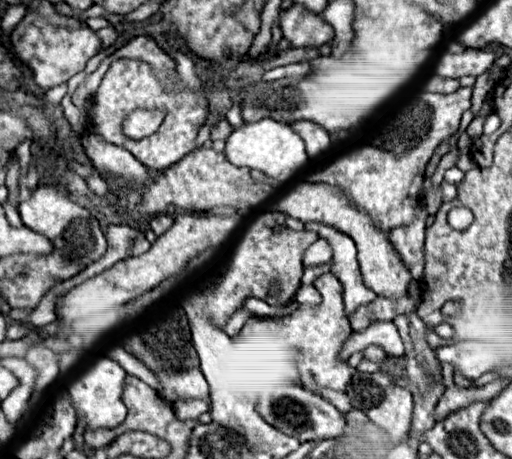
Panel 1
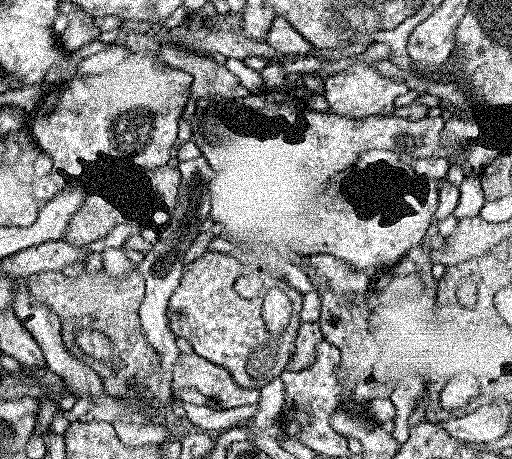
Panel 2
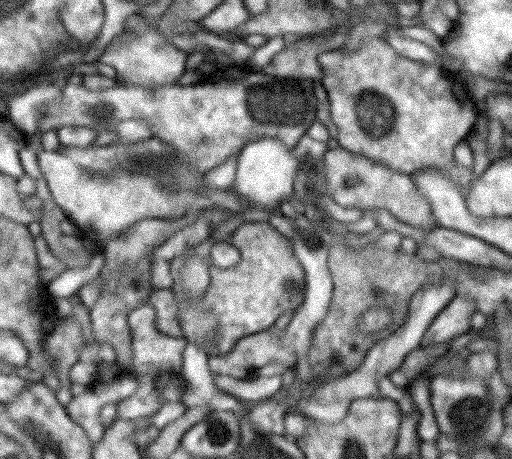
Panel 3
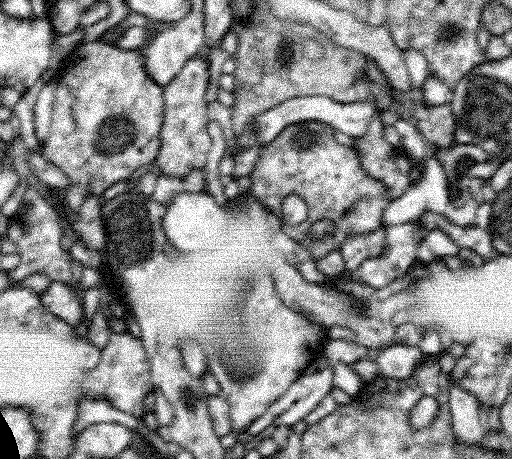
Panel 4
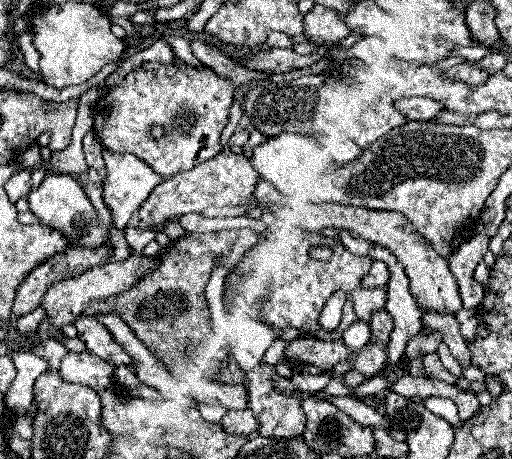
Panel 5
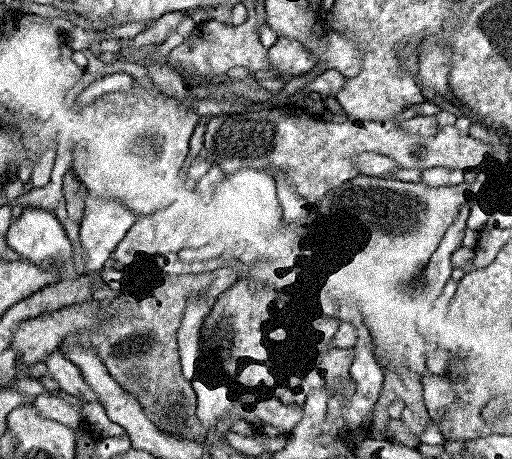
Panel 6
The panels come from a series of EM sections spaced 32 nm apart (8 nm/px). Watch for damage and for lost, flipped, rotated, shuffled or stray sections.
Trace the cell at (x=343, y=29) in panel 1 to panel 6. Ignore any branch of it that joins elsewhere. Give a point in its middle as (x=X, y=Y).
(x=337, y=53)

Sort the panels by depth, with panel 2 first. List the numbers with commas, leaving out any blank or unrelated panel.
2, 3, 4, 6, 5, 1

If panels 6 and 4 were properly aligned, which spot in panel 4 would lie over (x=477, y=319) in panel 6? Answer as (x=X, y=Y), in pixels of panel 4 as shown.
(x=345, y=437)

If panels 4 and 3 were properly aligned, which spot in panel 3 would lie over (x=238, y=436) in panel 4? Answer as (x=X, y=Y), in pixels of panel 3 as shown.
(x=52, y=148)

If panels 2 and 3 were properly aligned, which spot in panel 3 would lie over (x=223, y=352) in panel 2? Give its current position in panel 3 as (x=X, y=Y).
(x=245, y=322)

